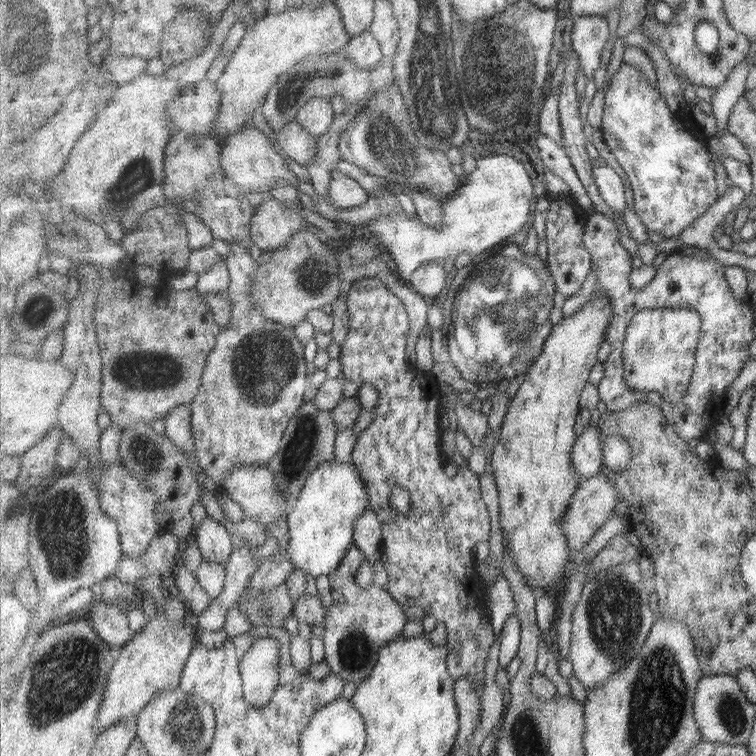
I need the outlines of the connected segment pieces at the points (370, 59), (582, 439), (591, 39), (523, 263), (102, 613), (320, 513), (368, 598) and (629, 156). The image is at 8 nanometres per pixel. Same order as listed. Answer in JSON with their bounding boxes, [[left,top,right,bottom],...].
[[345,30,385,69],[572,424,604,482],[572,15,609,79],[448,243,556,384],[88,602,137,650],[287,460,371,578],[321,585,407,682],[601,63,719,238]]

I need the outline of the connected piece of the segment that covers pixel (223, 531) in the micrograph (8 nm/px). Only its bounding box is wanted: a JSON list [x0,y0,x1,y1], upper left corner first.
[194,517,236,564]

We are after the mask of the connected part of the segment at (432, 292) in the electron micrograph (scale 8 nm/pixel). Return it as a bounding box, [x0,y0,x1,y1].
[409,259,451,301]

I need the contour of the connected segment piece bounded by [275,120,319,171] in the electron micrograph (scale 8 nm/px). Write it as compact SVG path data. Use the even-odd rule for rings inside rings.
M291 121L277 131L276 140L295 168L299 171L312 164L312 158L317 155L318 138L305 130L299 122Z

